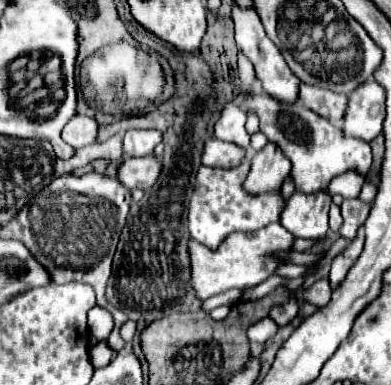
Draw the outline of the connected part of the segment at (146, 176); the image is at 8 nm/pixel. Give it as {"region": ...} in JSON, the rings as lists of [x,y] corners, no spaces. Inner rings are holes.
{"region":[[[155,156],[127,158],[117,168],[119,182],[129,190],[135,190],[135,188],[149,190],[155,184],[157,176],[159,176],[159,162]]]}

